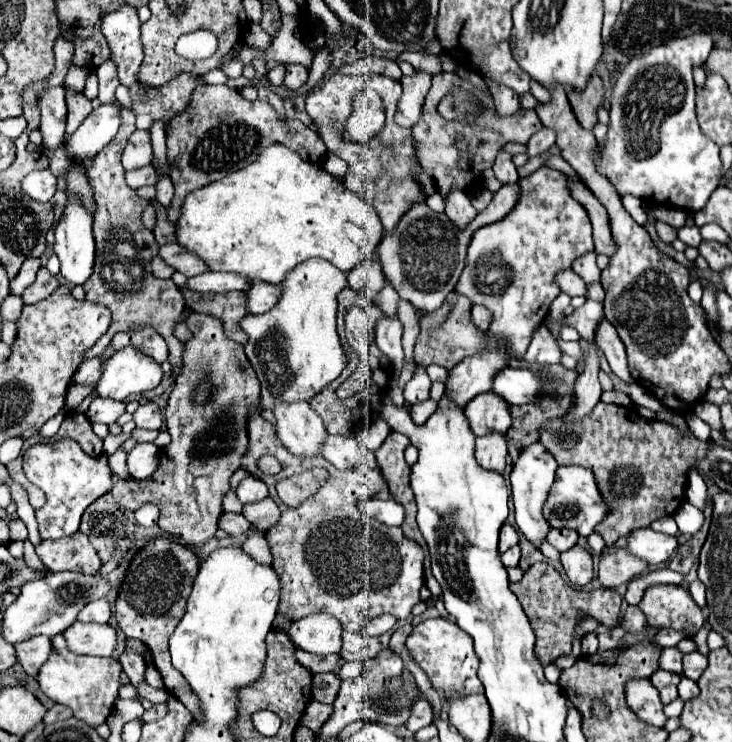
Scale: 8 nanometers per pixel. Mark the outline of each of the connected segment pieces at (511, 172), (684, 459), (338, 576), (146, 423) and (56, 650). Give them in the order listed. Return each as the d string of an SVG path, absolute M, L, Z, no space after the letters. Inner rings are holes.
M501 150L493 162L493 172L497 176L497 180L501 180L503 184L513 184L519 180L519 174L517 174L517 168L513 164L513 156L505 150Z
M597 402L589 416L569 424L579 436L577 446L571 450L563 450L553 438L553 430L559 430L563 422L563 418L551 418L543 424L539 428L539 442L555 456L559 466L579 464L595 472L599 490L609 506L607 518L595 532L603 536L607 546L613 546L635 528L647 528L653 520L675 514L685 498L687 472L695 460L705 457L707 450L707 442L699 442L691 432L681 436L669 424L643 418L637 408Z
M257 408L249 410L247 434L249 448L241 458L241 468L261 478L269 486L271 498L281 508L279 524L265 534L273 554L273 568L281 580L279 612L289 620L327 612L341 622L343 630L349 632L361 632L367 620L387 612L399 620L407 618L411 608L421 602L419 590L425 584L423 550L419 544L405 538L401 528L389 528L377 520L373 520L371 538L371 520L359 510L361 500L373 498L373 494L385 486L381 472L371 470L367 464L359 464L355 472L339 472L337 468L331 468L325 458L317 458L317 464L329 472L329 480L299 508L289 508L279 500L275 484L281 478L299 472L295 466L299 466L301 460L283 448L271 422L267 422ZM265 454L275 456L279 464L283 464L283 470L277 476L265 474L257 468L257 460Z
M149 400L145 406L139 406L137 412L133 414L133 420L137 428L147 428L147 430L161 430L163 426L163 412L155 400Z
M57 634L51 638L51 656L41 666L37 682L53 702L69 706L75 718L91 726L99 726L107 720L109 712L113 710L115 698L119 694L119 674L121 674L121 664L115 658L95 658L95 656L73 654L67 648L63 634Z

